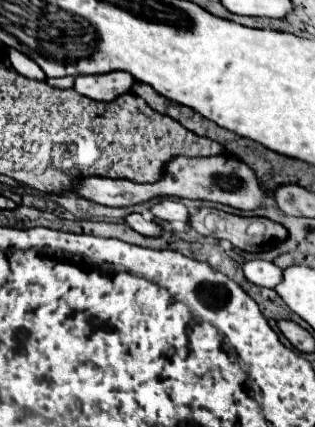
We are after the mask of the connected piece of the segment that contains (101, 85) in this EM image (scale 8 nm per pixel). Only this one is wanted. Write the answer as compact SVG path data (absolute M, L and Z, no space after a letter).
M112 71L104 75L80 75L76 77L74 89L80 95L92 97L95 101L111 102L122 93L128 93L132 83L134 83L134 77L130 73Z

